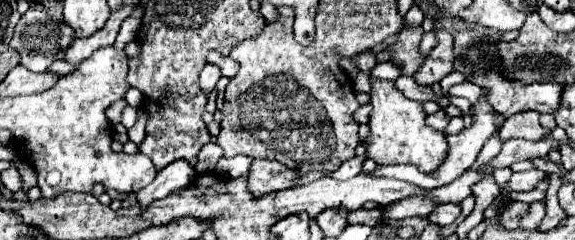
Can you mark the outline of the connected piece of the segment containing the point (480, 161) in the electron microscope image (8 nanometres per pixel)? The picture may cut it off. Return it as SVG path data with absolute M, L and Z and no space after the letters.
M495 134L485 146L483 146L483 150L479 152L479 156L477 156L477 160L475 160L475 166L473 166L473 170L479 170L483 164L487 164L493 156L497 156L499 154L499 150L501 150L501 142L499 142L499 136Z

